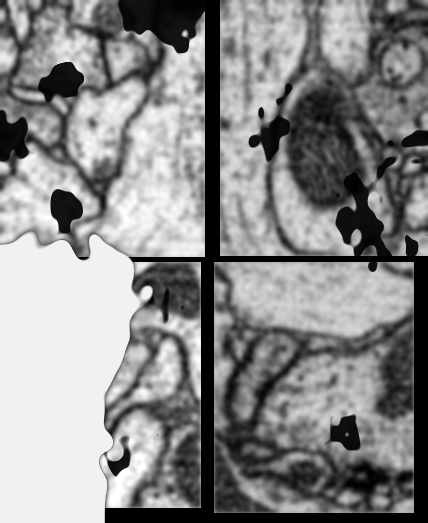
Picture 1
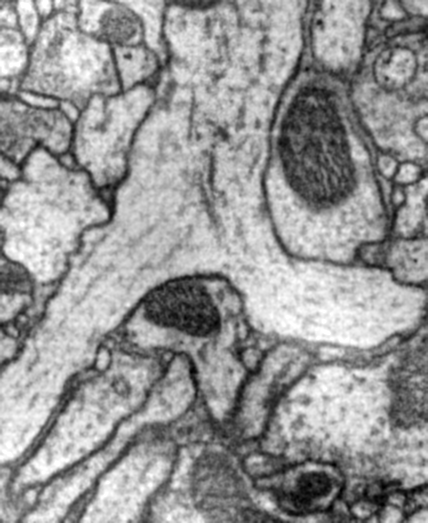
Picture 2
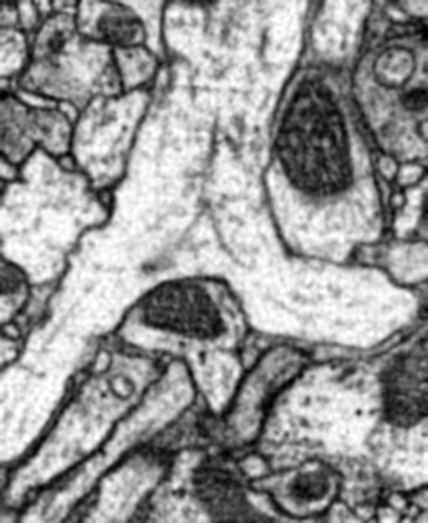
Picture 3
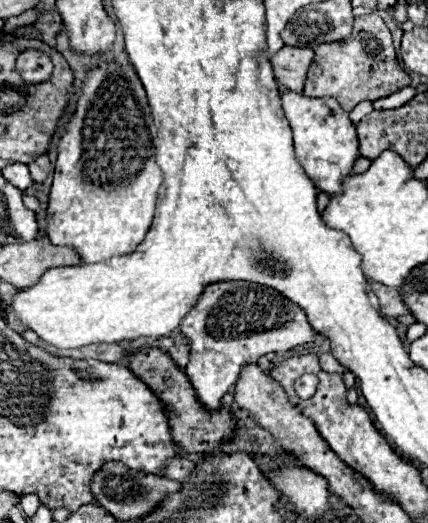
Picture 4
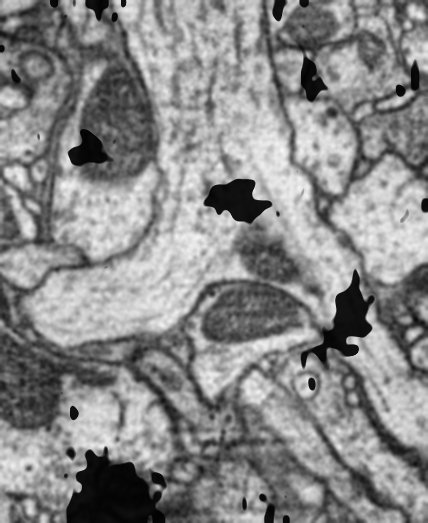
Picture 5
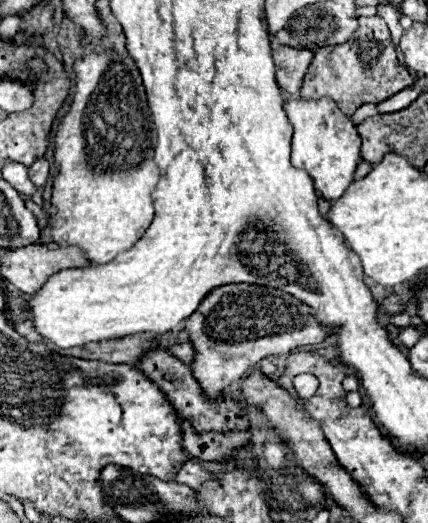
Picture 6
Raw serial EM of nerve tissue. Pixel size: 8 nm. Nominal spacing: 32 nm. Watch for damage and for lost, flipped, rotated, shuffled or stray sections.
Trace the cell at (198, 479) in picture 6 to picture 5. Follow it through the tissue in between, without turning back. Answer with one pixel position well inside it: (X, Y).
(185, 472)

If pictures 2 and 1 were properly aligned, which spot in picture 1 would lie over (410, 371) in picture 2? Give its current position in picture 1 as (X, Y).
(396, 361)

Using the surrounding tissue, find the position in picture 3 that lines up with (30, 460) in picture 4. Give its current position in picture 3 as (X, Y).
(397, 460)

